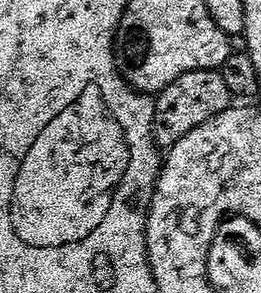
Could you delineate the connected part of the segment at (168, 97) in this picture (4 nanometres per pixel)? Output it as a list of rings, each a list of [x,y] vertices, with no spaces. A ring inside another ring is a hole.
[[[199,70],[186,72],[186,76],[178,76],[170,88],[166,88],[155,99],[156,115],[152,125],[152,137],[160,148],[171,148],[182,140],[182,136],[190,136],[194,128],[206,124],[206,120],[214,120],[222,112],[233,105],[232,90],[223,78],[220,70]]]

